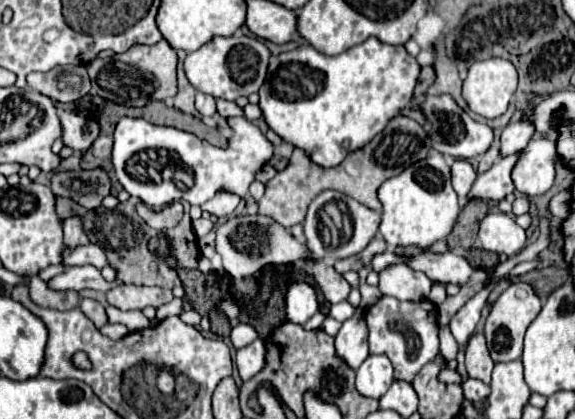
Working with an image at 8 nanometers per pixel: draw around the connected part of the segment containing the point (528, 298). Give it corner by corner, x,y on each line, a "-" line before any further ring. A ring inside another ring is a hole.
524,282
511,284
491,306
491,312
485,322
485,338
487,338
487,348
491,352
491,358
495,362
511,362
517,360
523,352
523,336
529,324
537,318
541,312
541,300
535,294
535,290

